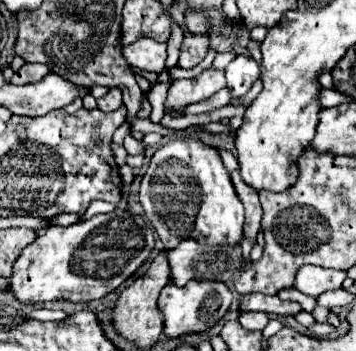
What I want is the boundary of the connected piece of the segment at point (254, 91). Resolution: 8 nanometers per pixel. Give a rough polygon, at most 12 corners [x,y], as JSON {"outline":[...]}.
{"outline":[[259,78],[243,98],[233,99],[230,103],[250,105],[263,88]]}

